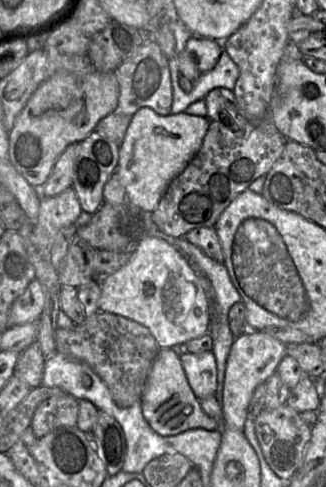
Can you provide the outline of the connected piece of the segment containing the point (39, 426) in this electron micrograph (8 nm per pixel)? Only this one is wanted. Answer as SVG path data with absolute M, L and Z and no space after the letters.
M70 394L54 396L36 408L30 428L36 437L43 437L60 427L77 425L78 400Z

